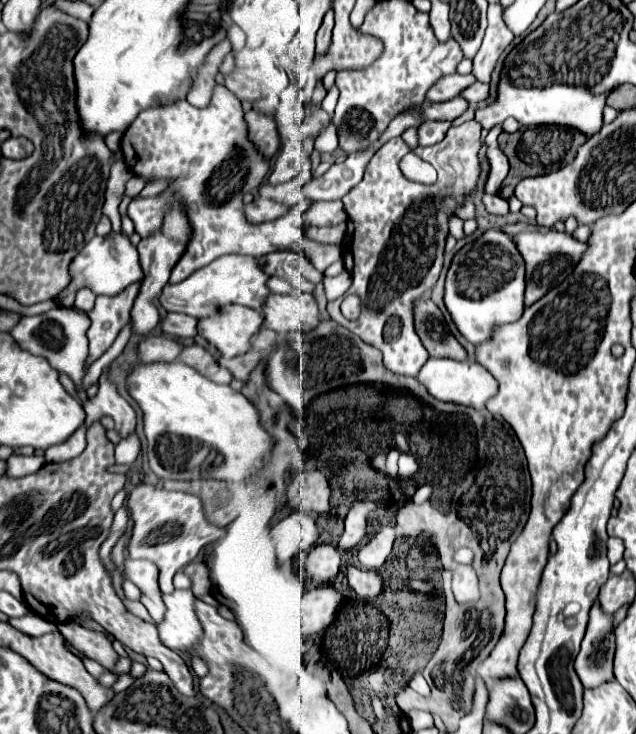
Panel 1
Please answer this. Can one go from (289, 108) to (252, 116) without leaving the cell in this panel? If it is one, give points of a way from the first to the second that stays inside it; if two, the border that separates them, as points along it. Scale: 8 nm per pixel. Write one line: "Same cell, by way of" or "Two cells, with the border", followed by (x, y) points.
Two cells, with the border (271, 162), (274, 160), (280, 148), (279, 135), (277, 134), (277, 125), (273, 117)

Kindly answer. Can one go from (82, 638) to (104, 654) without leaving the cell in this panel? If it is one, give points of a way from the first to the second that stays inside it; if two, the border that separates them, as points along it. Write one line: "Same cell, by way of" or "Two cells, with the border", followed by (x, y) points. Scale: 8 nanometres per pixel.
Same cell, by way of (92, 650)

